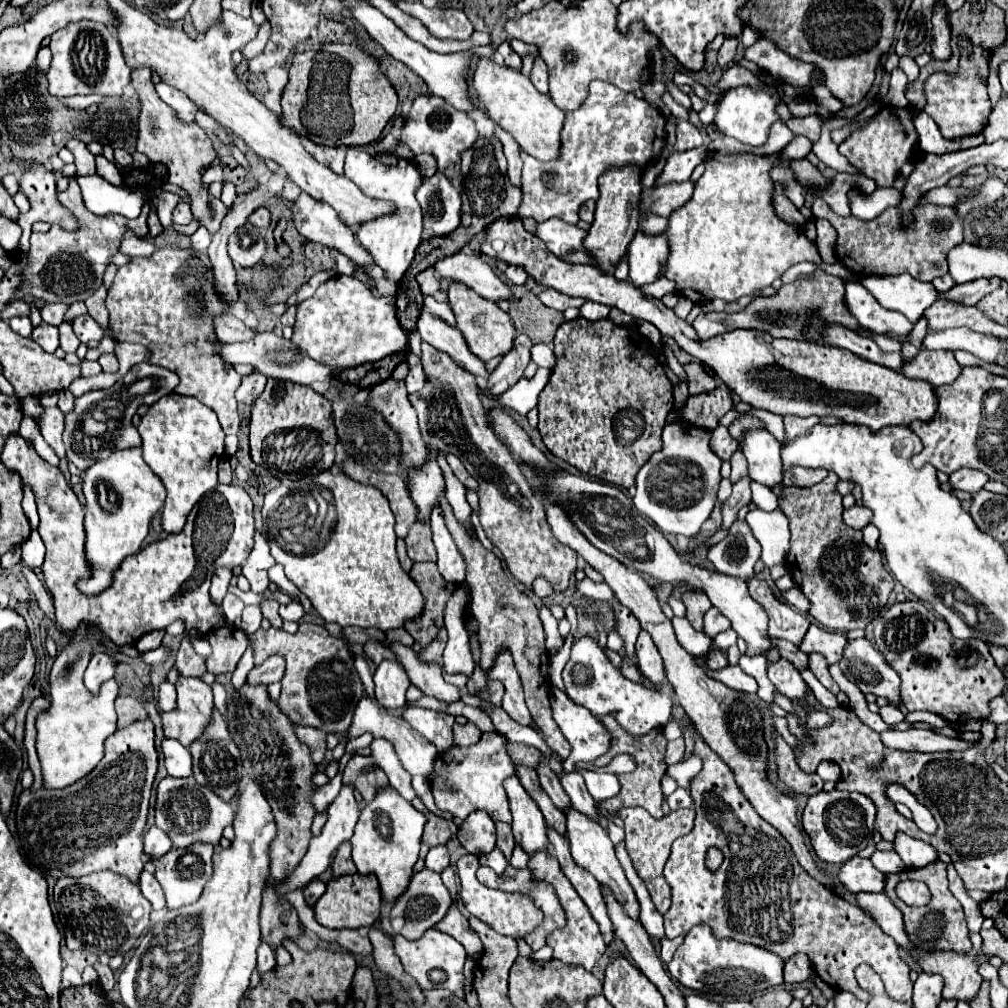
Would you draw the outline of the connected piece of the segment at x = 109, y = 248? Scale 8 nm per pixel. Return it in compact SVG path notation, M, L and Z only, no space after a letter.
M69 179L69 187L63 193L57 193L57 199L61 207L69 209L77 221L79 229L75 231L65 231L61 225L51 225L47 233L33 233L31 235L31 251L27 257L27 267L23 269L23 285L17 291L15 299L21 299L25 295L43 299L47 303L75 303L75 301L85 301L95 293L95 289L103 283L103 271L107 263L111 261L109 257L117 253L121 235L125 233L125 227L133 229L139 237L145 237L149 233L147 227L147 217L149 217L149 205L142 207L141 215L137 219L125 219L117 214L105 216L93 215L87 209L83 209L81 201L81 191L75 179Z

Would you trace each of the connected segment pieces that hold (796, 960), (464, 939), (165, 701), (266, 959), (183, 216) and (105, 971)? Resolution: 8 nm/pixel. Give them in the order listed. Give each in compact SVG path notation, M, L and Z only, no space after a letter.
M801 953L785 959L785 967L783 967L785 983L803 983L803 981L807 981L807 977L813 973L813 967L809 963L811 961Z
M455 905L449 907L447 915L445 915L437 925L435 925L435 929L439 929L439 931L451 935L453 939L457 939L457 941L465 947L469 959L473 959L479 951L483 951L481 939L479 939L477 933L471 929L469 921L467 921L459 911L457 911Z
M165 681L159 689L159 707L161 711L173 711L177 707L175 703L175 685Z
M261 943L259 957L257 957L257 971L259 971L259 975L271 971L273 967L275 967L275 953L271 951L271 947L267 943Z
M181 201L175 209L173 209L173 223L179 223L179 225L187 225L191 223L193 219L193 213L191 213L191 207L187 201Z
M97 963L97 965L95 965L95 971L99 973L101 987L103 987L105 991L111 991L111 989L115 987L115 979L113 979L113 971L109 969L109 965L101 965L101 963Z

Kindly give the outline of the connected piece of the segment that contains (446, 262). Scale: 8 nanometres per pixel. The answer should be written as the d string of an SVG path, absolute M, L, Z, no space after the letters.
M463 251L445 257L433 265L435 275L441 279L451 279L455 283L463 283L469 289L473 289L477 295L489 299L489 301L499 301L499 299L509 299L511 291L509 287L495 275L495 271L481 261L475 255L465 255Z

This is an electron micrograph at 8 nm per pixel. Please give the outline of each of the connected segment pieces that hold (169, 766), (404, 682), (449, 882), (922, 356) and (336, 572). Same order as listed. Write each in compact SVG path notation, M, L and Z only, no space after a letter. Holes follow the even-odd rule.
M169 737L161 743L163 757L165 757L165 769L171 777L189 777L191 775L191 753L187 747L183 747L179 741L173 741Z
M383 661L375 675L375 699L385 709L399 709L405 705L405 691L409 687L409 679L405 669L395 661Z
M447 867L447 869L441 873L441 877L443 877L443 883L447 885L447 889L449 889L451 897L453 897L453 903L457 903L457 887L455 887L455 873L453 873L453 869Z
M921 349L913 359L903 361L901 373L909 379L925 379L931 385L947 385L957 379L961 365L957 363L953 351L927 351Z
M323 471L299 481L281 483L265 495L263 505L265 531L271 547L271 555L285 567L287 579L309 597L317 613L327 623L341 627L375 627L381 631L399 629L405 621L417 621L423 607L423 597L417 583L403 571L395 551L395 519L389 509L387 497L369 485L361 485L341 473ZM325 503L333 503L331 515L325 513Z

